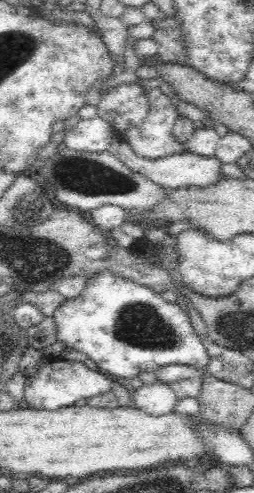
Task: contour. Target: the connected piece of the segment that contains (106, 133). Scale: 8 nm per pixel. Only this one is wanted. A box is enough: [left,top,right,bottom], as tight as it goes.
[64,115,116,153]

